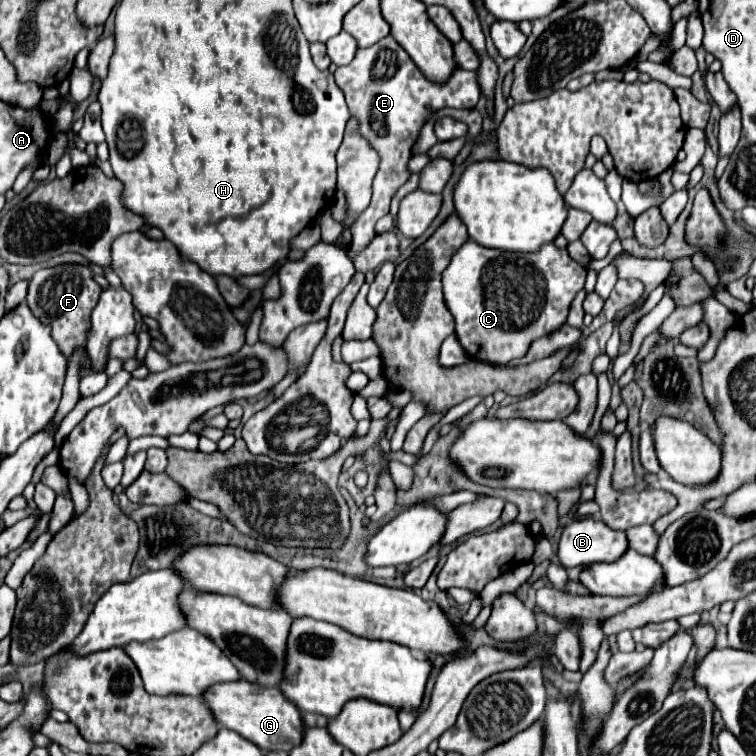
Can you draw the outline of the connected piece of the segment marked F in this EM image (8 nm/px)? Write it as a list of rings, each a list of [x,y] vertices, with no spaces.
[[[64,264],[56,268],[38,270],[30,284],[26,304],[32,314],[46,326],[52,326],[52,338],[60,346],[60,352],[70,358],[76,348],[86,348],[88,330],[90,330],[90,314],[92,306],[96,306],[96,298],[100,296],[100,286],[92,280],[92,270],[88,266]]]

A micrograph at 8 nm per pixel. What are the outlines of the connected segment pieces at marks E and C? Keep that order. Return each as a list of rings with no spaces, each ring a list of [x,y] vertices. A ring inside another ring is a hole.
[[[392,36],[382,38],[376,42],[376,46],[360,48],[356,58],[348,66],[340,66],[334,76],[338,88],[344,92],[350,114],[358,114],[360,132],[364,132],[364,138],[368,138],[368,142],[380,154],[380,170],[372,186],[372,202],[350,226],[350,254],[358,254],[374,238],[374,224],[390,212],[390,200],[396,190],[410,178],[408,160],[412,158],[412,148],[430,114],[442,108],[472,110],[480,100],[480,90],[476,86],[476,72],[468,70],[454,70],[450,80],[444,84],[430,82]],[[380,128],[386,130],[386,136],[380,134]]]
[[[468,240],[442,274],[444,302],[456,320],[456,338],[472,360],[506,366],[522,358],[530,344],[558,330],[574,296],[584,288],[586,270],[554,244],[536,254],[484,248]]]

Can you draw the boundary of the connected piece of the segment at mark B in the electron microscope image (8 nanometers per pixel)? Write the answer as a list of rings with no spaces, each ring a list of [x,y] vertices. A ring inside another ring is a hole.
[[[594,518],[572,520],[560,536],[558,560],[564,568],[590,566],[594,562],[614,562],[628,550],[624,532],[608,528]]]

